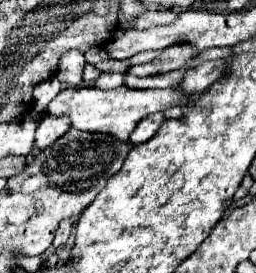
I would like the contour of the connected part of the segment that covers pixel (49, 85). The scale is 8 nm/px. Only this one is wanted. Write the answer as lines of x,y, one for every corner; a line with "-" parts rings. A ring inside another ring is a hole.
50,77
50,79
44,79
42,83
38,83
38,87
34,87
34,109
44,109
48,107
48,103
58,95
58,91
62,89
62,81
58,77

